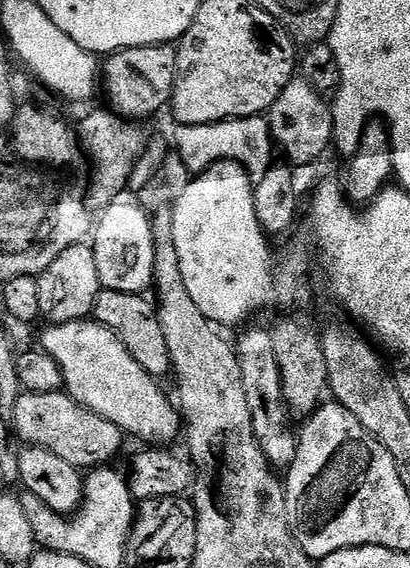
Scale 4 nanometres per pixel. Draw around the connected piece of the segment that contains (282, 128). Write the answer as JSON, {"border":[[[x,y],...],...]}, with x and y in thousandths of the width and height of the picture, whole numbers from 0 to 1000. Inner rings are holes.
{"border":[[[722,134],[698,155],[688,155],[688,169],[668,176],[661,194],[649,202],[656,225],[663,232],[666,252],[678,259],[680,269],[693,269],[715,294],[751,292],[771,285],[800,257],[812,255],[810,246],[810,188],[795,178],[793,167],[776,164],[739,137]]]}

